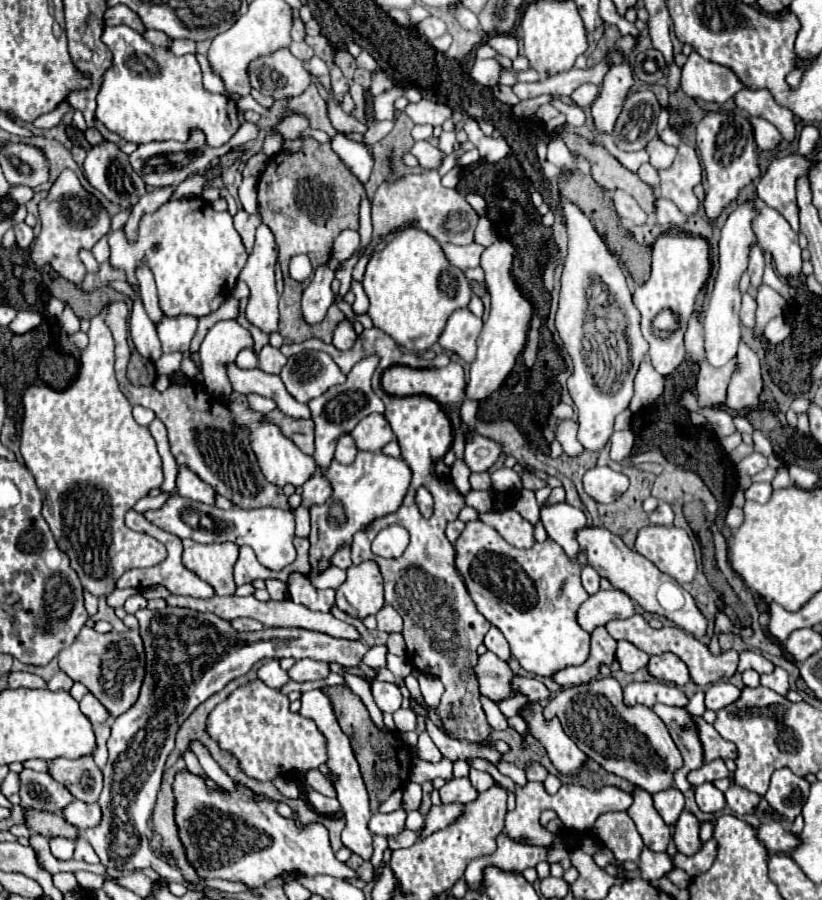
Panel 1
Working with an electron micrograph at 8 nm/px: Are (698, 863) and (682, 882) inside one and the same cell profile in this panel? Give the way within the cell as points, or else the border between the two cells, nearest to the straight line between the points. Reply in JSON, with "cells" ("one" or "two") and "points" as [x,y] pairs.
{"cells":"two","points":[[673,865],[682,868],[682,870],[685,870],[691,877],[693,877]]}

